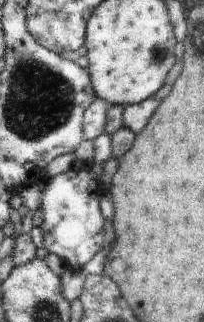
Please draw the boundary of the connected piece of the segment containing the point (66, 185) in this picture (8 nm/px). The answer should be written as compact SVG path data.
M77 161L68 172L50 179L42 190L40 208L44 214L44 247L50 253L59 255L74 270L85 268L106 244L106 218L102 214L100 201L110 187L101 182L98 172L94 171L94 165Z

